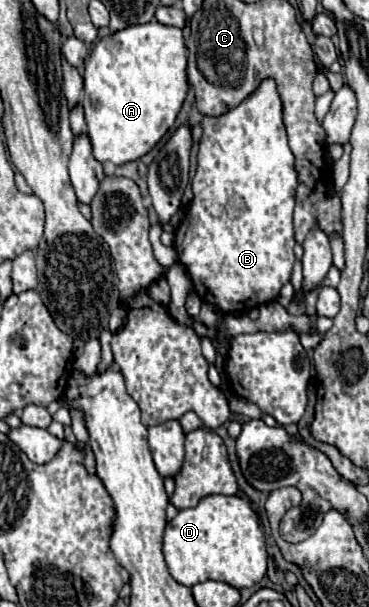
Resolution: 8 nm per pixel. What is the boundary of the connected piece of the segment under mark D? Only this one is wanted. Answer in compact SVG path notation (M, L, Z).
M205 495L195 507L181 509L167 521L163 555L173 579L187 587L215 579L243 589L257 585L267 573L265 535L249 501L239 495Z

